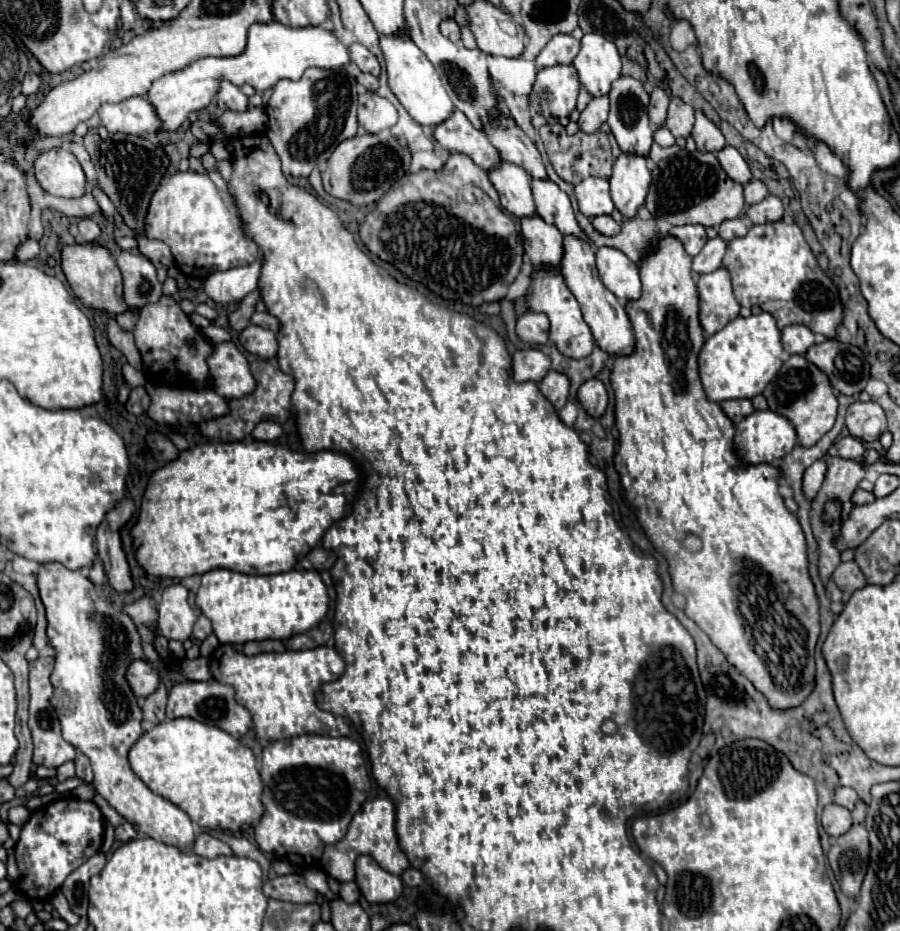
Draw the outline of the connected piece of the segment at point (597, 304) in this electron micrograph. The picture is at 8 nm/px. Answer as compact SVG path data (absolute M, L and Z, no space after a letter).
M563 235L563 257L561 257L561 273L565 275L565 281L569 283L569 289L573 291L575 299L581 303L585 321L589 323L595 343L607 351L609 355L621 355L621 351L629 351L633 347L633 329L629 327L629 317L625 315L625 305L601 283L595 267L595 249L589 241L575 237L575 235Z

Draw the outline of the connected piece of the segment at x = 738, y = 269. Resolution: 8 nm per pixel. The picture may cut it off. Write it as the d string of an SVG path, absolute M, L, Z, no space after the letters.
M795 223L753 225L745 237L727 243L723 267L731 273L739 305L761 307L775 317L779 329L803 323L827 339L837 337L837 329L843 323L843 303L837 285L819 269L813 251Z

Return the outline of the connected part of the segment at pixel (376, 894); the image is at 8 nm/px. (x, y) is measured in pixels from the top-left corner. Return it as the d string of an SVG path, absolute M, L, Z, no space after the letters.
M361 855L355 863L357 885L369 903L389 903L403 893L403 881L381 869L373 857Z

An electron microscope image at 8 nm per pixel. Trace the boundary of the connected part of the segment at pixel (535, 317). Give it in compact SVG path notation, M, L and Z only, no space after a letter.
M527 311L517 319L515 331L523 343L543 345L549 339L549 319L547 319L547 315Z

